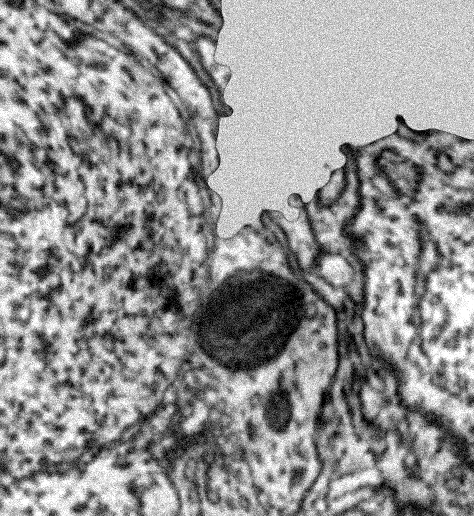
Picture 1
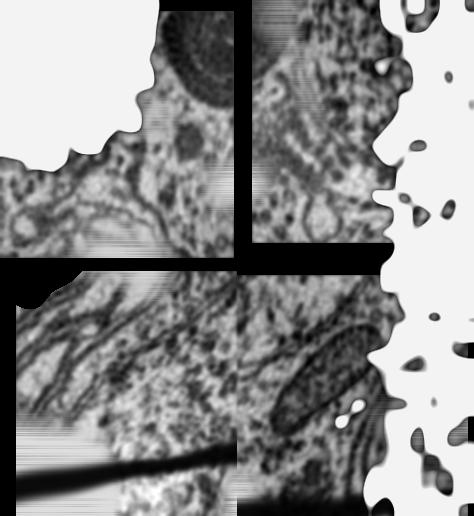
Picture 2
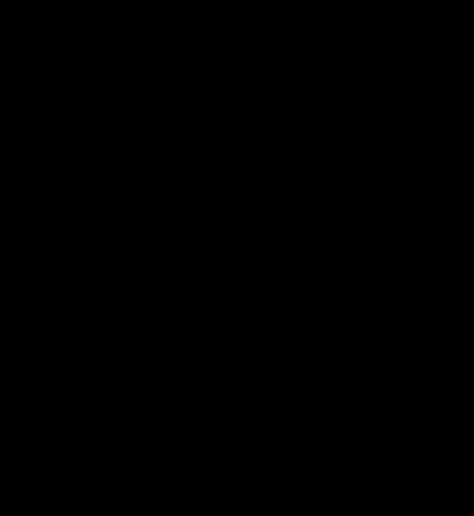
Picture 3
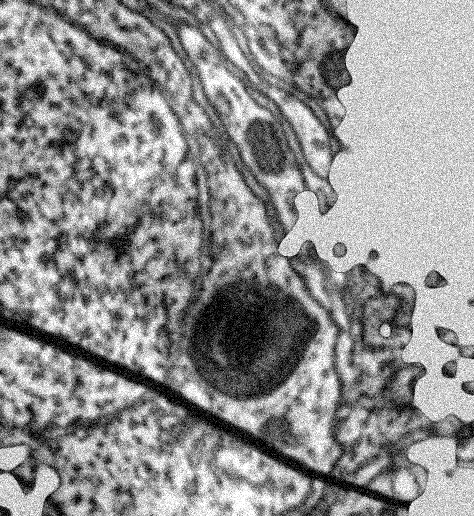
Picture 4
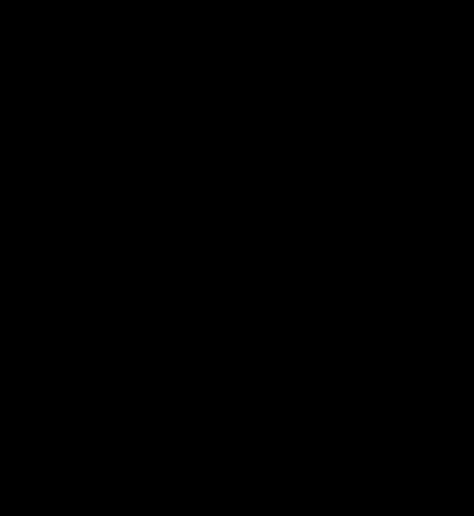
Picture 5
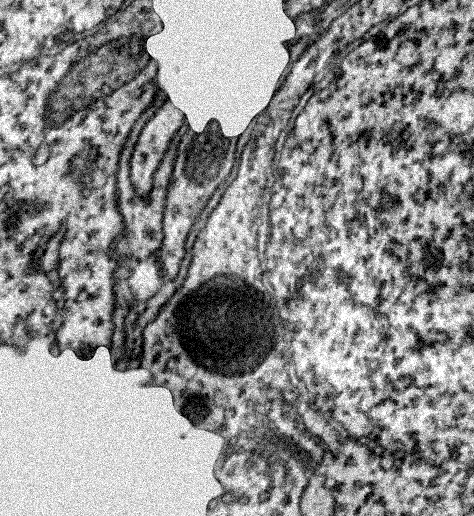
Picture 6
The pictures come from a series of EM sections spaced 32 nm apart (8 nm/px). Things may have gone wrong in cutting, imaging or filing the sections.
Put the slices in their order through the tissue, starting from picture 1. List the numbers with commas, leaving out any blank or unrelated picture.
1, 6, 2, 4

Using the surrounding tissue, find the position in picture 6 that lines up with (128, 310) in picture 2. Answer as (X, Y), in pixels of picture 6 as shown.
(341, 4)

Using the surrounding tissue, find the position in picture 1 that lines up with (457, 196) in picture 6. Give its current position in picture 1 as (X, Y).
(30, 209)

